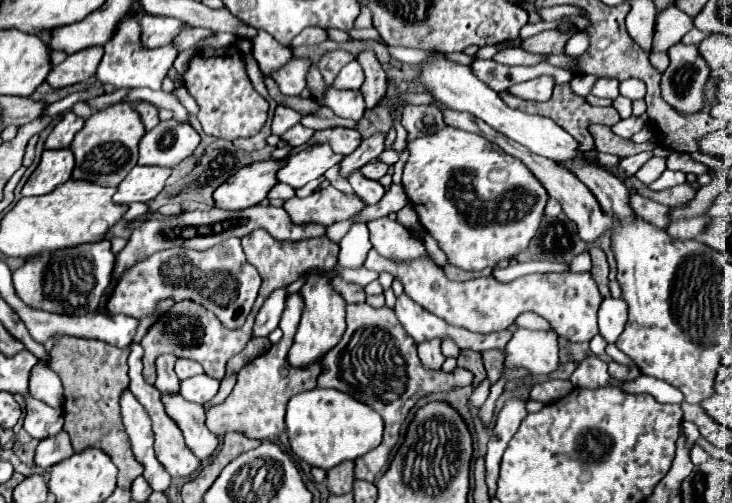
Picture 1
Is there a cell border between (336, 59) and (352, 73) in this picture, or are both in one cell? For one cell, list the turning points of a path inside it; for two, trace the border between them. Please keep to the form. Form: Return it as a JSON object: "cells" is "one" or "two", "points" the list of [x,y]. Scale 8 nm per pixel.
{"cells":"two","points":[[332,87],[332,83],[335,81],[337,74],[339,74],[339,72],[341,71],[341,68],[349,64],[349,62],[352,62],[354,59]]}

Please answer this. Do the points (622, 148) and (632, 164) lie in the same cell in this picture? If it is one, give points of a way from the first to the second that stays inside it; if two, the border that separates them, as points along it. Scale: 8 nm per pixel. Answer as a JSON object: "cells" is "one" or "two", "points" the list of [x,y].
{"cells":"two","points":[[621,160],[623,158],[629,158],[629,156],[635,156],[635,154],[640,154],[641,152],[652,152]]}

